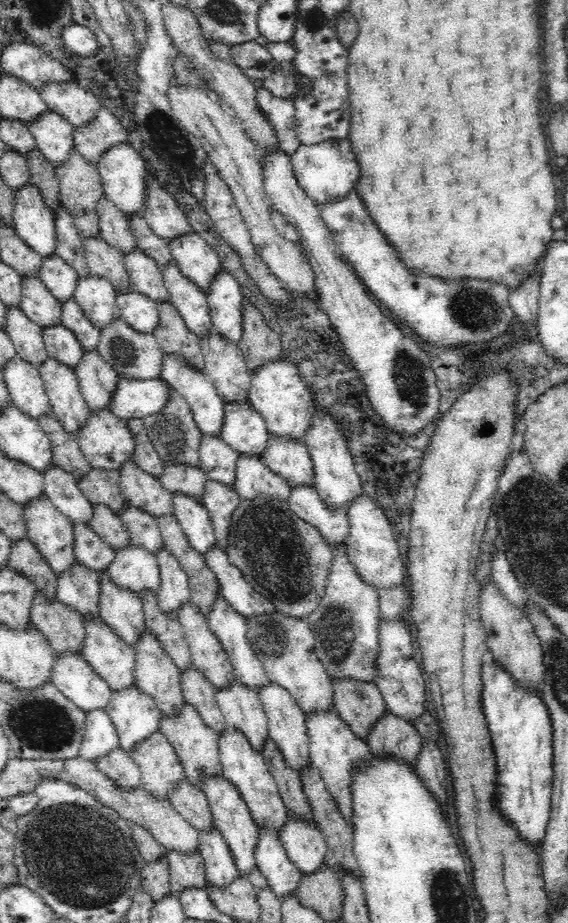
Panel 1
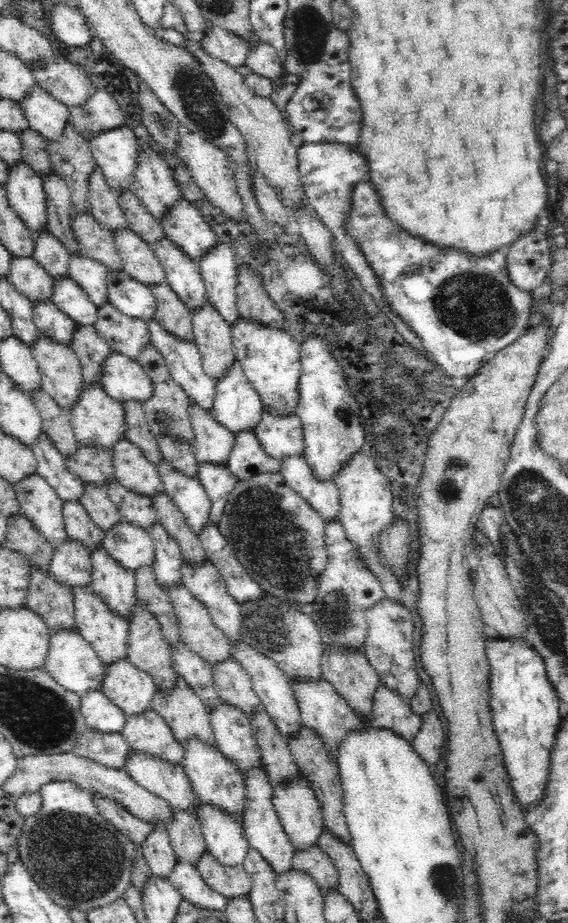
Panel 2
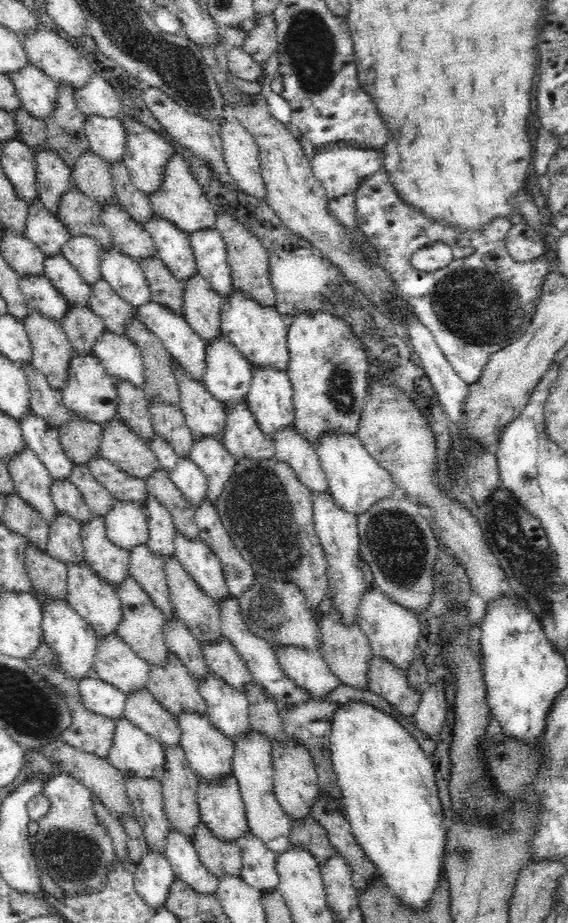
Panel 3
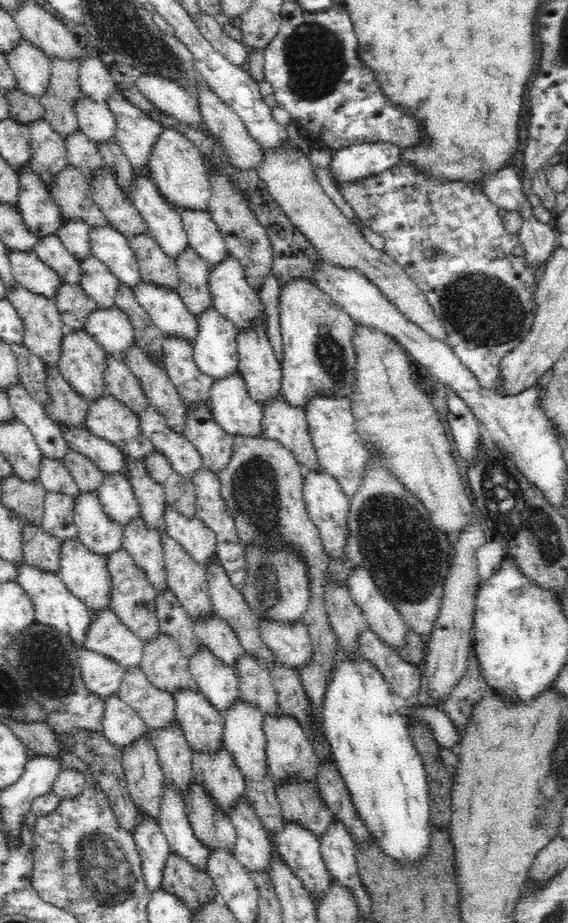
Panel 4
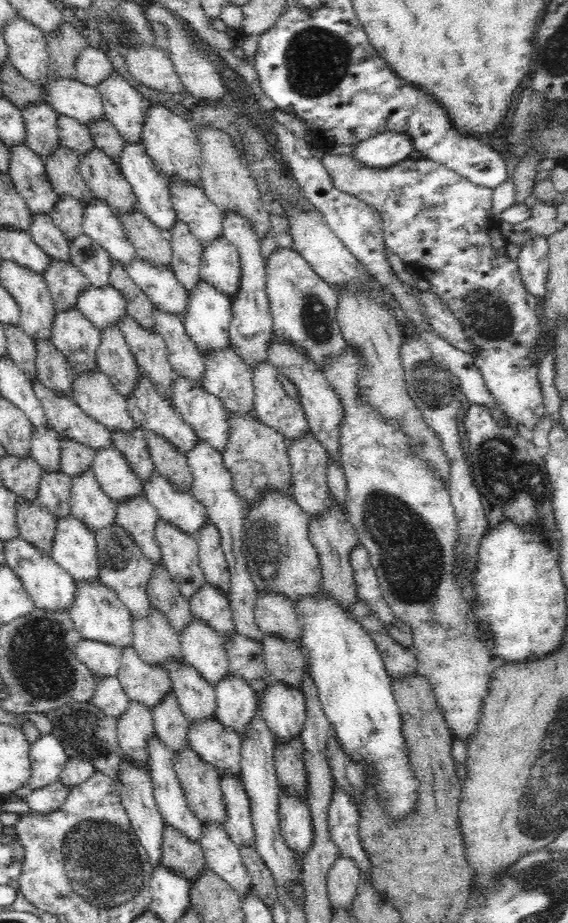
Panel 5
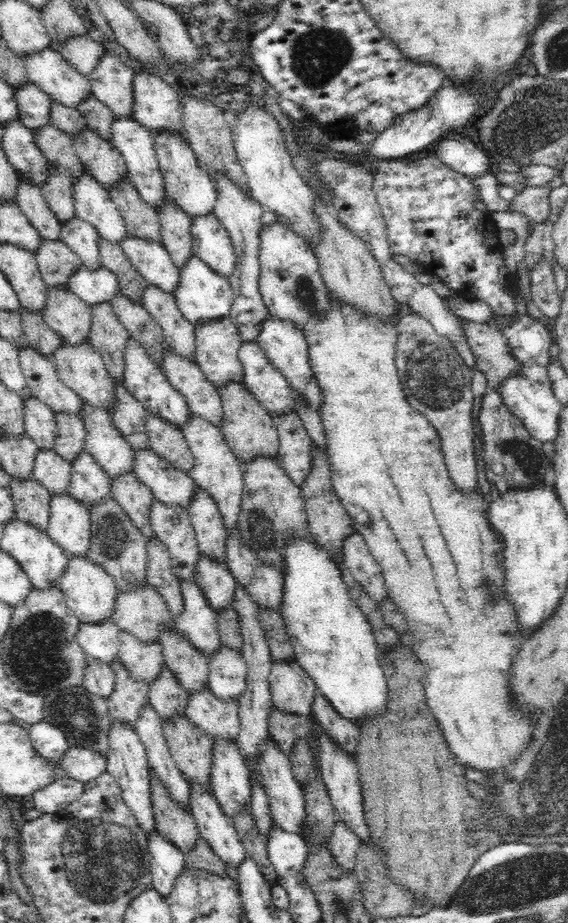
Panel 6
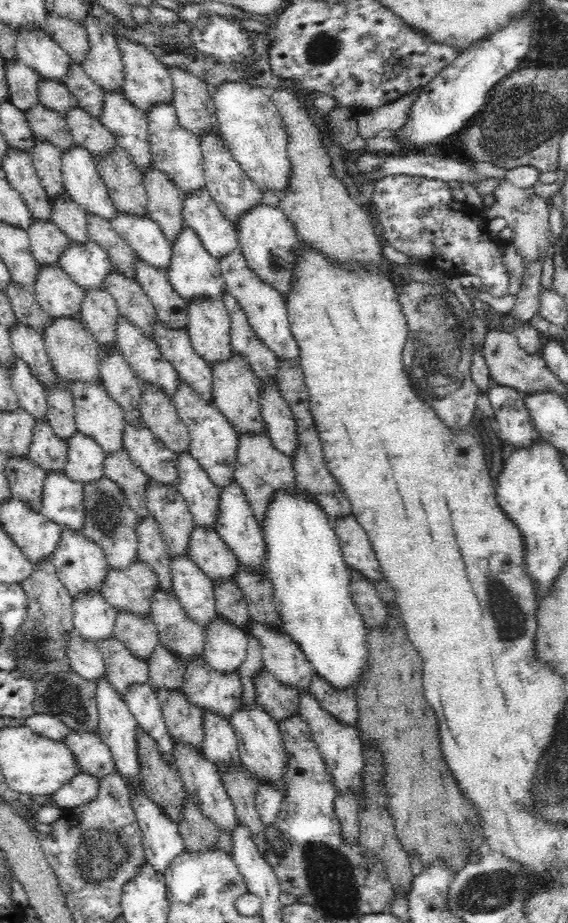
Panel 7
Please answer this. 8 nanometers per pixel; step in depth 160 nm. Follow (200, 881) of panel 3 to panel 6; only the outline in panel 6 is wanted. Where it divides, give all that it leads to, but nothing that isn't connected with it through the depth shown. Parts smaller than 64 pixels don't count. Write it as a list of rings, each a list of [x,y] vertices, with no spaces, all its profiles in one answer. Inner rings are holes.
[[[146,702],[140,709],[134,727],[140,741],[146,747],[147,761],[150,768],[154,769],[154,773],[168,787],[172,799],[184,805],[191,812],[191,806],[189,806],[191,786],[184,779],[182,771],[178,769],[178,765],[172,757],[167,740],[163,735],[163,723],[158,712],[152,708],[149,702]]]

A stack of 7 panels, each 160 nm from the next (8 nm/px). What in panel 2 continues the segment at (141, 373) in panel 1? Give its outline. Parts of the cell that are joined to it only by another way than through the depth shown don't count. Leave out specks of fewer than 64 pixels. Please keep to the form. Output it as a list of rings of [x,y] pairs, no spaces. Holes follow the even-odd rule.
[[[108,300],[97,312],[96,331],[110,350],[137,361],[141,348],[151,343],[147,322],[121,314]]]

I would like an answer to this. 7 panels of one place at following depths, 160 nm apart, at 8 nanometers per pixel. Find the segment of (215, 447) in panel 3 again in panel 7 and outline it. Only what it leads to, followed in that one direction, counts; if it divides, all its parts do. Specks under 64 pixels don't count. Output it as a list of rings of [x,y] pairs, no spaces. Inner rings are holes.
[[[156,320],[152,337],[178,376],[200,394],[204,401],[212,404],[212,367],[194,351],[187,328],[172,329]]]

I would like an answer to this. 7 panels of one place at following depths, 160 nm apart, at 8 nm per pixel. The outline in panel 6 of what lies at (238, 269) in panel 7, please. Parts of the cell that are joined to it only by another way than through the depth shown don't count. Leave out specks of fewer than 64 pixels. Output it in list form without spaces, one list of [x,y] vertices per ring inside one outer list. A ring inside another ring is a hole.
[[[268,315],[259,327],[256,343],[266,353],[268,360],[278,371],[280,371],[293,388],[295,394],[304,395],[308,399],[308,404],[313,410],[318,410],[321,403],[321,390],[317,385],[312,365],[309,361],[309,346],[303,332],[292,322],[277,320]]]

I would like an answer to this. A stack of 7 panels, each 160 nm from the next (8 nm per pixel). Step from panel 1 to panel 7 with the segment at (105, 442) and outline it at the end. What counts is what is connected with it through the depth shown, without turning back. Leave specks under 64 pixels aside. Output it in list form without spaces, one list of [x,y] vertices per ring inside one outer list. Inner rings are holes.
[[[60,264],[39,265],[32,291],[50,318],[79,318],[84,289],[68,277]]]

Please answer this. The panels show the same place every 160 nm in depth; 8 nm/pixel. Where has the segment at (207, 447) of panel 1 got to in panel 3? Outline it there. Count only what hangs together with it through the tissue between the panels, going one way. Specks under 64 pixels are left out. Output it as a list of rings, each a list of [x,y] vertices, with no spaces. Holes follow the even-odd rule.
[[[178,363],[171,366],[179,384],[180,402],[178,406],[184,413],[186,424],[192,436],[202,438],[212,436],[221,440],[225,427],[225,408],[204,383],[190,377]]]

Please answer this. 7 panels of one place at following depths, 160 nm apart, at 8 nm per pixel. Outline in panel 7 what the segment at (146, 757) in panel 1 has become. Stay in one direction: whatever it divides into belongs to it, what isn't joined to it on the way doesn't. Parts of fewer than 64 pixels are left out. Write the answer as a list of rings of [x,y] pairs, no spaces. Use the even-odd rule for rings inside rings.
[[[128,611],[117,612],[113,635],[122,641],[128,651],[132,651],[134,656],[145,662],[148,662],[159,643],[156,625],[151,615],[140,617]]]

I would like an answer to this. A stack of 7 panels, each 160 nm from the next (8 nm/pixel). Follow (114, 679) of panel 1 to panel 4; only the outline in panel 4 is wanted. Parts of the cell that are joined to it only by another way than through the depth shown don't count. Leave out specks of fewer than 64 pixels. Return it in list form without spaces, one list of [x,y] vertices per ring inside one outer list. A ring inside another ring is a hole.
[[[77,537],[64,540],[61,548],[59,576],[70,593],[84,602],[88,611],[91,612],[90,614],[99,613],[106,607],[110,607],[109,604],[112,602],[112,578],[107,568],[107,558],[89,550]]]

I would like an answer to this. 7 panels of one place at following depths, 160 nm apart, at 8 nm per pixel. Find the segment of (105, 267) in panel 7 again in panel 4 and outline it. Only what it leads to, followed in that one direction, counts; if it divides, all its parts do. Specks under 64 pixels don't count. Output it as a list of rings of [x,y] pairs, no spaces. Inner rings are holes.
[[[114,305],[104,309],[104,307],[98,306],[86,317],[86,324],[84,324],[84,330],[88,332],[96,342],[100,343],[100,347],[104,349],[106,354],[114,354],[116,357],[122,355],[125,358],[128,348],[135,342],[135,336],[131,321],[128,316],[118,307]]]

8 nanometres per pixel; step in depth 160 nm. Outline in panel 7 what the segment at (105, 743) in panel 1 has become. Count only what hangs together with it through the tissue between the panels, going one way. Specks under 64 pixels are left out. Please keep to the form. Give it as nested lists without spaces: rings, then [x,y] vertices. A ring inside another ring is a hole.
[[[100,591],[86,592],[74,598],[73,623],[77,634],[94,644],[113,634],[116,609],[110,606]]]

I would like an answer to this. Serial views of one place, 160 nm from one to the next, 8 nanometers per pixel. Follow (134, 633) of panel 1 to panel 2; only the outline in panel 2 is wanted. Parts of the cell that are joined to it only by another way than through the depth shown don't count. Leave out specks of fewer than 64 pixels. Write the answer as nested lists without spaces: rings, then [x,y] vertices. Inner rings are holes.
[[[98,546],[91,552],[92,582],[90,590],[95,592],[110,611],[128,619],[132,616],[132,607],[138,603],[136,595],[135,572],[123,568],[111,555]]]

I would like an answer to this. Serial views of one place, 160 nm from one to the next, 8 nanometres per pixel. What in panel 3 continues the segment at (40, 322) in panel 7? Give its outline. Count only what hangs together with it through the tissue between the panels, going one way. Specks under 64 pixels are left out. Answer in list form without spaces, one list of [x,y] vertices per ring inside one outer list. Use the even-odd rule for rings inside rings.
[[[72,413],[70,420],[61,424],[57,431],[62,449],[73,466],[87,466],[90,458],[100,455],[101,426],[98,423]]]

